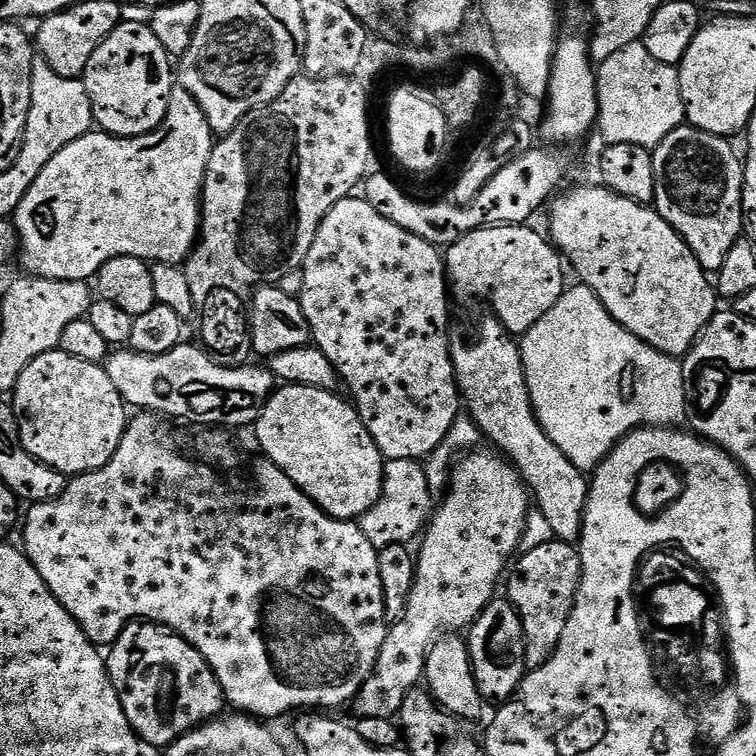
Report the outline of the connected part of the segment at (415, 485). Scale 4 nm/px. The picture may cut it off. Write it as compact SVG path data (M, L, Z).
M390 460L384 465L384 485L382 486L382 494L378 502L369 510L365 516L361 516L358 523L360 529L366 534L366 538L370 538L370 542L377 550L386 546L394 546L395 544L413 543L412 539L419 537L425 531L426 525L429 523L430 517L434 512L434 493L430 482L426 478L426 467L419 460Z

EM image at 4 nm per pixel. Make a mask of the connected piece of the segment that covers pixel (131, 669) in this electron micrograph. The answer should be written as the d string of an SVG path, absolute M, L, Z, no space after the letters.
M155 622L128 624L116 643L111 645L109 652L112 653L107 653L106 656L108 676L118 690L122 710L126 710L130 726L143 743L152 744L161 750L167 749L175 740L181 740L188 732L217 719L225 711L223 684L206 662L204 655L175 632Z

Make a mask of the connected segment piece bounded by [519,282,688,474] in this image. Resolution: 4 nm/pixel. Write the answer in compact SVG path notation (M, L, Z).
M583 282L577 283L577 285L577 288L569 287L565 291L564 296L558 298L558 302L548 313L528 332L523 333L522 339L519 341L519 346L520 353L524 358L524 373L526 374L526 382L530 390L532 408L536 412L538 422L546 430L546 434L552 439L554 446L558 446L558 450L562 450L562 454L566 454L566 458L570 458L570 462L574 462L574 466L578 466L578 470L582 470L588 474L599 468L602 461L611 454L612 449L625 436L635 432L636 429L647 427L670 428L683 425L688 420L688 399L686 398L686 390L684 389L683 363L677 357L663 356L661 352L654 350L654 346L650 346L646 342L642 342L634 334L630 334L608 313L606 306L602 306L602 302L598 298L596 291L589 288Z

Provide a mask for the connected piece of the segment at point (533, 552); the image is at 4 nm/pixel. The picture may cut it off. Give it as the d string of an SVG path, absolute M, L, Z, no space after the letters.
M553 538L542 546L527 549L515 561L515 568L516 573L508 584L506 596L524 619L530 660L533 665L539 666L555 652L572 608L576 605L576 595L580 589L580 549L576 544Z

